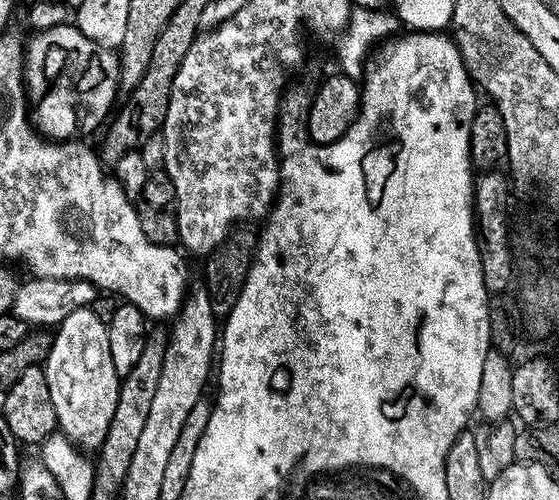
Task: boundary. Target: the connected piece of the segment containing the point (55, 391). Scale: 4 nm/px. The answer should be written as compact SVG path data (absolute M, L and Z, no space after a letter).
M89 309L69 313L69 317L65 317L65 321L60 323L57 330L54 332L51 341L51 352L49 353L49 357L45 364L47 380L49 381L49 397L53 397L53 409L59 418L58 430L66 435L67 438L80 449L87 449L86 447L97 449L103 444L105 441L105 433L109 433L109 421L113 421L113 409L117 409L117 397L119 396L121 376L117 373L117 369L113 369L113 357L109 353L109 337L107 336L107 329L108 324L102 323Z

